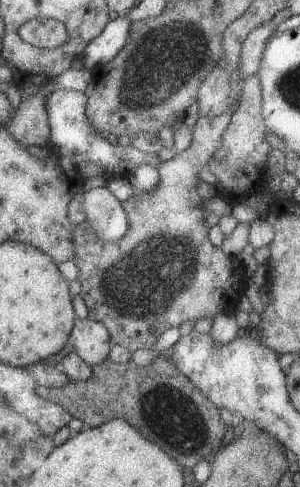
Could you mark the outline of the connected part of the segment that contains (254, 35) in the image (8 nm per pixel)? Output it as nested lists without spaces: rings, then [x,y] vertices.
[[[265,22],[247,33],[239,54],[239,80],[244,81],[247,76],[255,75],[258,71],[262,50],[273,28],[271,24]]]

